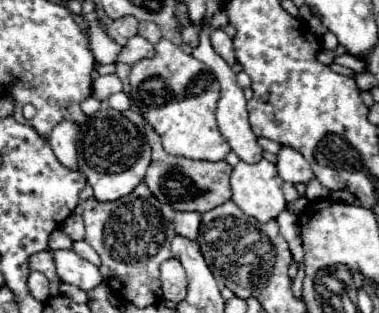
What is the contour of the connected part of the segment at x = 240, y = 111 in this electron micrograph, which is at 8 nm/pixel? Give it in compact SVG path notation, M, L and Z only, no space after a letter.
M200 30L200 46L194 48L192 56L198 58L200 62L208 64L208 66L212 68L214 76L216 76L218 82L220 82L220 94L222 94L222 96L220 96L220 102L218 102L216 120L218 120L218 128L220 128L222 136L226 138L226 142L230 144L230 148L240 156L240 160L244 160L244 162L248 162L248 164L256 164L256 162L262 158L264 150L262 150L262 146L258 144L258 138L256 138L256 134L254 134L252 128L250 128L244 92L242 92L242 88L236 84L236 74L234 74L234 70L232 70L232 68L230 68L230 66L214 52L214 50L212 50L208 30Z

